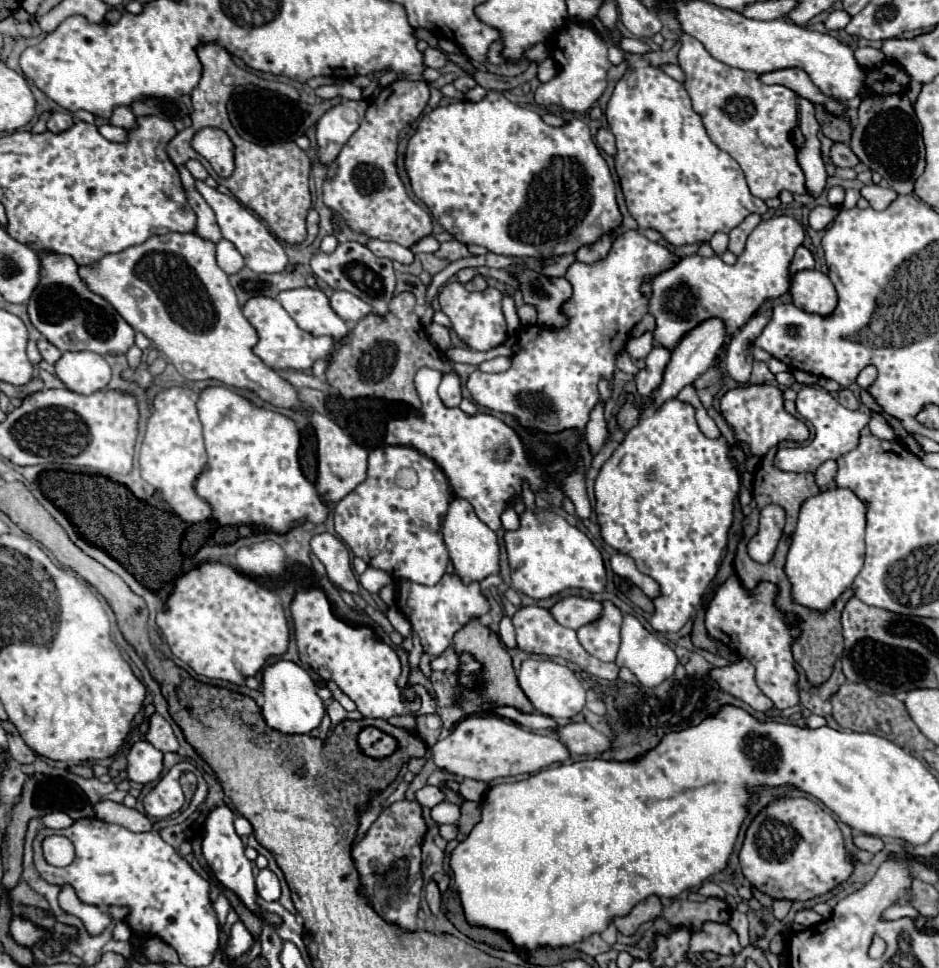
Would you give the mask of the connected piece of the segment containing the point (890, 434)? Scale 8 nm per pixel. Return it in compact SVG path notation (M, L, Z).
M872 419L870 423L868 423L868 427L870 427L870 433L872 435L876 435L878 439L894 439L896 435L894 435L894 431L890 429L890 425L888 423L884 423L884 421L880 421L880 419Z

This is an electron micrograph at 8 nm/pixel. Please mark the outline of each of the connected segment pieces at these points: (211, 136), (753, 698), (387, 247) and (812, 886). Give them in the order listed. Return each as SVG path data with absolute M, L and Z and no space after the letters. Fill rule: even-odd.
M214 127L198 131L192 139L192 147L210 161L218 175L230 177L234 171L234 145L230 137Z
M740 659L722 669L712 669L710 675L718 681L722 691L742 699L754 711L766 713L772 709L772 701L758 689L754 681L754 665L748 659Z
M368 239L366 247L370 247L370 251L378 257L386 257L390 261L400 261L400 263L412 263L414 255L410 249L392 243L392 241L380 241L380 239Z
M778 797L770 801L752 819L738 859L744 877L772 899L808 901L828 893L852 873L838 823L806 797Z

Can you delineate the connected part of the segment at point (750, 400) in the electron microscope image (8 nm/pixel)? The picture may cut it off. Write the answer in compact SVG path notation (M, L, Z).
M740 385L732 391L728 391L720 401L720 411L726 423L734 429L736 439L750 445L750 451L758 457L764 457L766 451L780 441L792 439L792 441L806 441L808 439L808 427L784 411L784 399L782 391L772 385Z

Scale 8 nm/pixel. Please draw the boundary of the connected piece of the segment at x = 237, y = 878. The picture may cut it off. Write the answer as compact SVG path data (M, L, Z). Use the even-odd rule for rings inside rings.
M222 805L216 807L208 813L206 817L206 837L202 841L202 853L206 857L208 867L212 869L212 875L220 881L220 885L224 885L226 889L234 891L238 895L238 899L246 905L246 909L250 909L256 917L260 917L264 923L268 923L272 929L282 925L282 919L276 913L264 911L258 903L256 903L256 885L254 885L254 875L252 875L252 863L246 859L244 855L244 843L240 841L240 837L234 831L234 813L230 807Z

